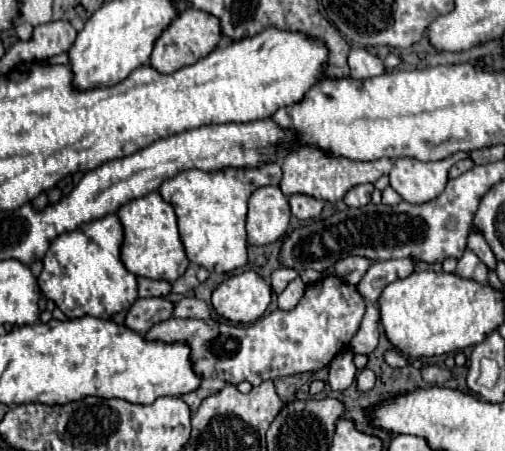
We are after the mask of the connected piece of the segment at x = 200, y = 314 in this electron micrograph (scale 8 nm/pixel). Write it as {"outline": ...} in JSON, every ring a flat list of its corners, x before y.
{"outline":[[185,297,177,303,173,317,183,317,183,319,209,319,211,317,211,307,195,297]]}

